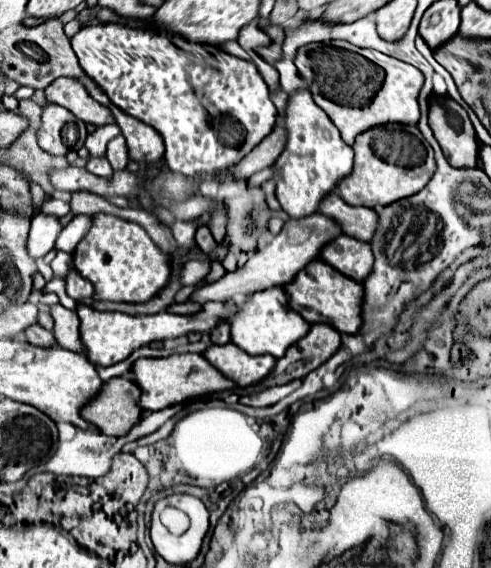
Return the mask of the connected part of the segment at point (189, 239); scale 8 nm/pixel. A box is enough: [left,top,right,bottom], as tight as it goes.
[171,213,209,252]

